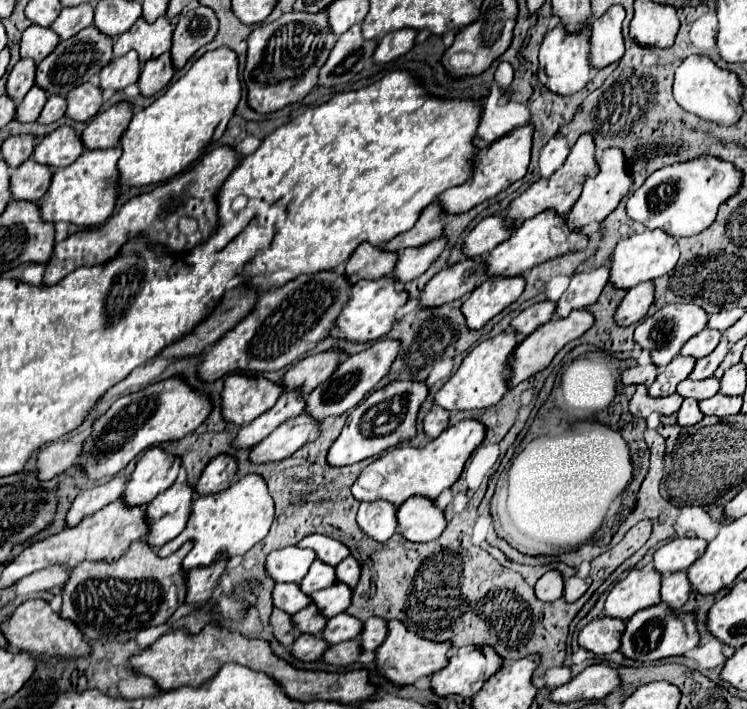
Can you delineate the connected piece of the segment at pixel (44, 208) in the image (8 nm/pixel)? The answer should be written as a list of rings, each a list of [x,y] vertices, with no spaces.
[[[109,148],[109,150],[85,150],[69,168],[59,168],[51,184],[39,202],[41,218],[45,222],[57,224],[57,222],[69,222],[75,226],[99,226],[103,224],[115,208],[117,200],[117,160],[121,158],[121,148]]]

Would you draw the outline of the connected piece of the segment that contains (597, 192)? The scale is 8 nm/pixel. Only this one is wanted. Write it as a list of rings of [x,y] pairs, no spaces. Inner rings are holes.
[[[609,148],[605,150],[599,158],[597,158],[597,174],[591,178],[585,178],[583,182],[583,194],[581,198],[575,202],[575,206],[571,208],[569,214],[563,216],[565,224],[569,226],[569,230],[581,230],[585,228],[589,222],[603,222],[621,202],[621,198],[627,194],[629,186],[631,186],[631,176],[625,168],[625,158],[621,156],[621,150],[617,148]]]

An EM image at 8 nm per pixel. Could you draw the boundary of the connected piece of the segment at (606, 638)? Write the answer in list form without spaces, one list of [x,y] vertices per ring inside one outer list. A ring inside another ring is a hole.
[[[597,618],[593,622],[589,622],[579,638],[577,644],[597,656],[603,654],[611,654],[615,650],[619,650],[621,646],[621,632],[625,630],[625,622],[623,620],[609,620],[609,618]]]

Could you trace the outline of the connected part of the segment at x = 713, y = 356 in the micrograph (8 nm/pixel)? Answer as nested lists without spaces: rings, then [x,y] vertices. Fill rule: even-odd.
[[[721,338],[721,342],[717,344],[717,348],[715,348],[709,356],[703,356],[703,358],[697,360],[697,364],[695,364],[693,372],[689,374],[689,378],[691,378],[691,380],[711,378],[713,372],[717,370],[717,366],[719,366],[719,362],[727,356],[727,352],[729,352],[729,342],[727,342],[725,338]]]

